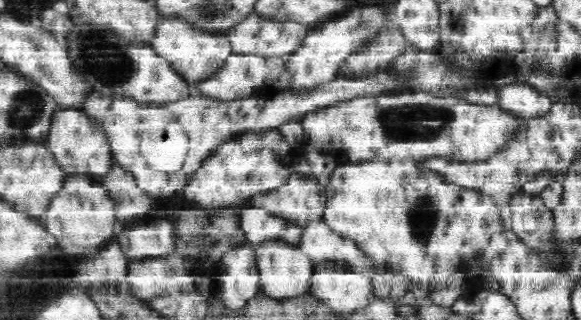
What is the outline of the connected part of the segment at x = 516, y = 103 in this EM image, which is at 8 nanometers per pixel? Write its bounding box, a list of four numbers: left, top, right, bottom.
[499,83,552,116]

